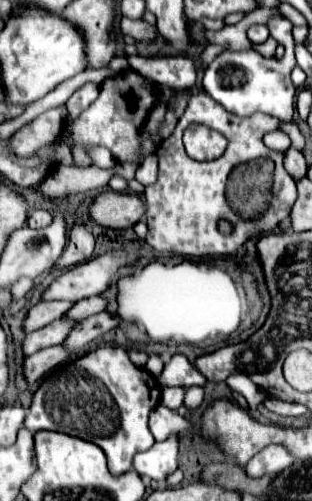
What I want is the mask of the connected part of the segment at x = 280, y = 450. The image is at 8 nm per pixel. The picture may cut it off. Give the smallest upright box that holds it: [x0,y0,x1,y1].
[246,444,294,478]

